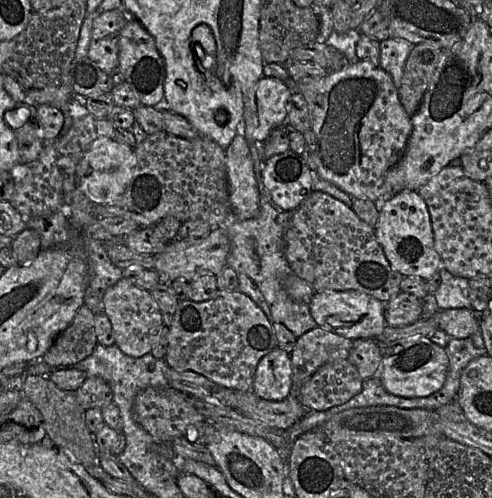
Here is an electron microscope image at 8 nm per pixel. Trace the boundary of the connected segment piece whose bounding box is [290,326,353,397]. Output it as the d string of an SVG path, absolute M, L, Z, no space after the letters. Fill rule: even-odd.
M316 327L297 338L290 354L293 397L298 397L302 384L320 367L336 360L347 359L353 340Z

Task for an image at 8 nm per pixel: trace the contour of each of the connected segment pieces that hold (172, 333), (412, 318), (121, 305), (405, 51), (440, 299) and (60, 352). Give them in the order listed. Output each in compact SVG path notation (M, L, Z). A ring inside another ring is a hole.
M218 290L208 300L179 301L169 329L169 346L165 356L167 365L177 371L197 372L216 384L239 391L252 389L254 375L260 360L277 347L272 324L263 310L239 290Z
M399 292L384 305L384 317L387 327L403 327L420 319L422 299L414 295Z
M125 278L108 288L102 299L104 313L112 326L115 346L125 355L140 358L149 354L163 324L159 307L149 291L131 284Z
M388 38L380 42L379 66L392 77L399 90L406 60L415 45L404 39Z
M444 268L438 271L441 283L433 294L440 310L472 309L468 293L468 279L452 275Z
M82 305L71 324L60 333L41 361L51 368L72 366L90 356L96 346L95 314Z

